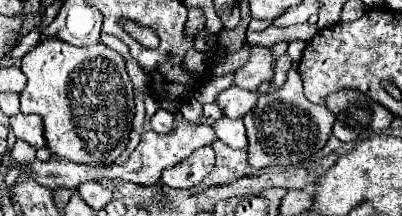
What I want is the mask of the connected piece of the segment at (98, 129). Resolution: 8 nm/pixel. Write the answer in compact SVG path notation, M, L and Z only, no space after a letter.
M45 38L43 44L35 46L23 56L21 70L27 76L27 86L21 92L21 112L37 114L43 118L45 126L45 142L47 150L55 158L67 158L71 162L81 162L87 166L103 166L103 158L113 158L113 162L121 156L121 152L129 144L129 132L133 124L133 84L125 70L125 60L119 52L109 46L87 46L77 48L57 38Z

